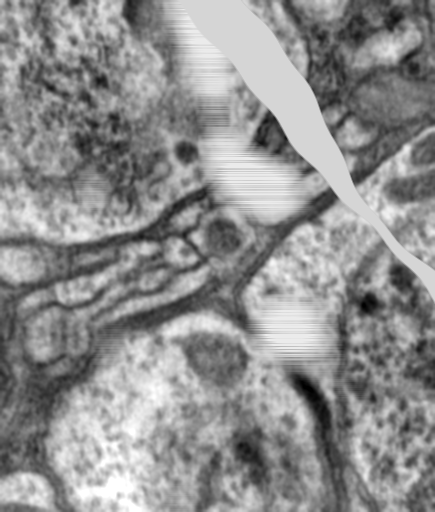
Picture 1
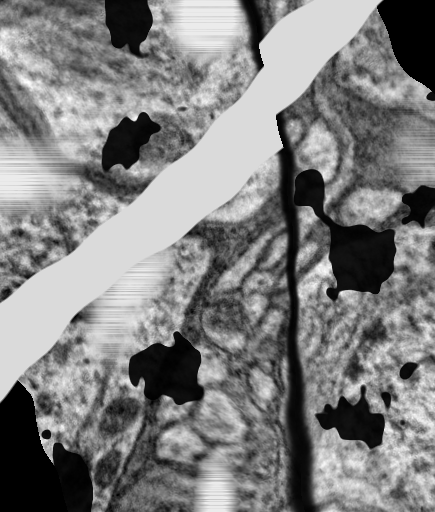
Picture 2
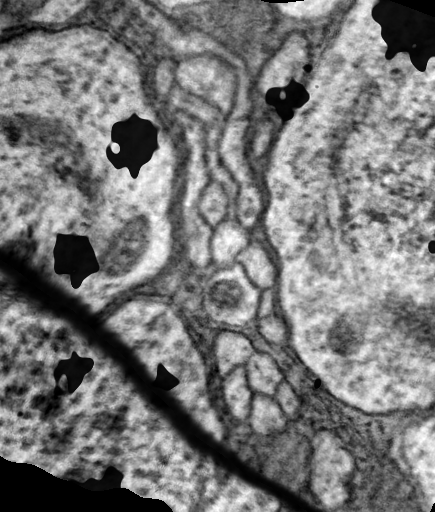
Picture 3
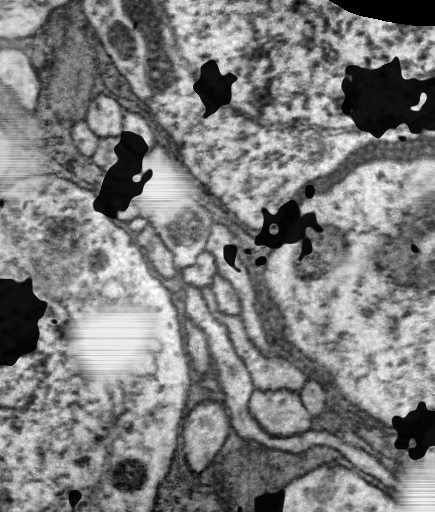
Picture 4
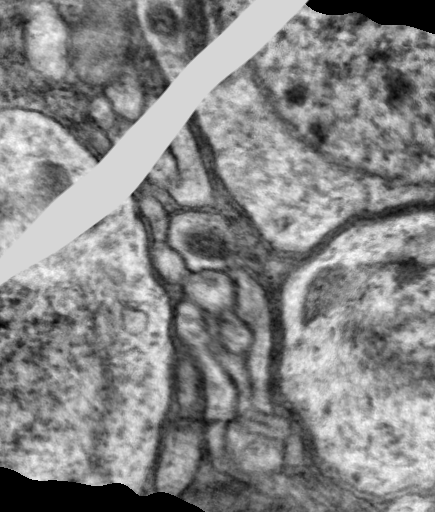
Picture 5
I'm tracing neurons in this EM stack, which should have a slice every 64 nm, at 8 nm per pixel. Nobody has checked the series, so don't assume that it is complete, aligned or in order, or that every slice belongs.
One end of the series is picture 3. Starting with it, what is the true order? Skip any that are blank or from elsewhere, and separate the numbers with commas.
3, 5, 1, 4, 2

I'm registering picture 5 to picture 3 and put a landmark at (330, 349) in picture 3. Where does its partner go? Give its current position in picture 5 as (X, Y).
(65, 167)

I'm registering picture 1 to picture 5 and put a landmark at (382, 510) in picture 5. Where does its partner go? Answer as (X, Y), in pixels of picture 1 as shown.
(24, 466)

